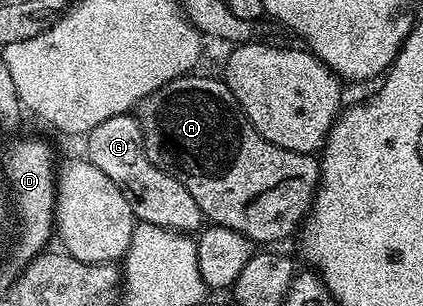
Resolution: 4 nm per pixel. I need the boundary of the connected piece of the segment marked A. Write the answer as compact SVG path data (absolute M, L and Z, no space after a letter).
M190 72L183 78L176 78L165 85L164 90L145 98L139 104L139 121L142 130L145 131L145 154L155 165L178 178L183 184L183 188L187 188L187 192L191 192L191 196L195 200L195 204L199 204L202 215L212 225L222 226L223 228L231 228L235 232L239 232L243 236L247 236L250 242L260 244L260 242L281 242L284 238L289 238L298 233L299 227L309 212L309 207L313 204L313 195L317 193L317 183L321 181L321 163L312 154L300 154L299 152L291 152L287 148L278 148L275 144L271 144L271 140L267 140L253 127L245 118L245 113L237 107L235 96L227 88L227 84L220 77L217 78L200 78L200 73Z

